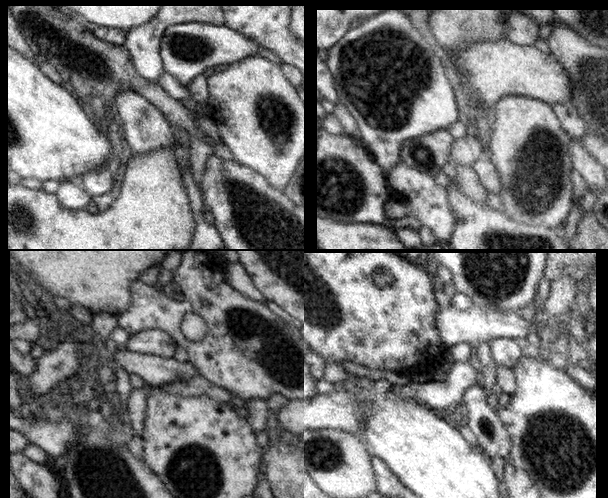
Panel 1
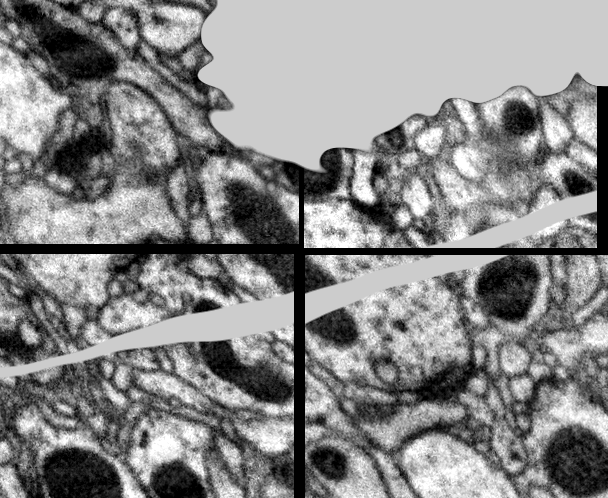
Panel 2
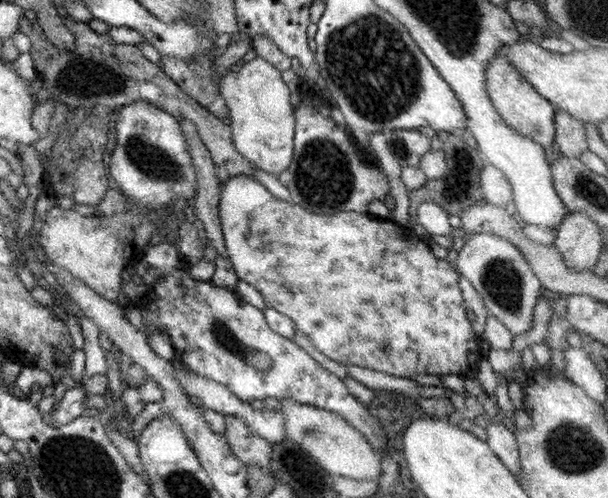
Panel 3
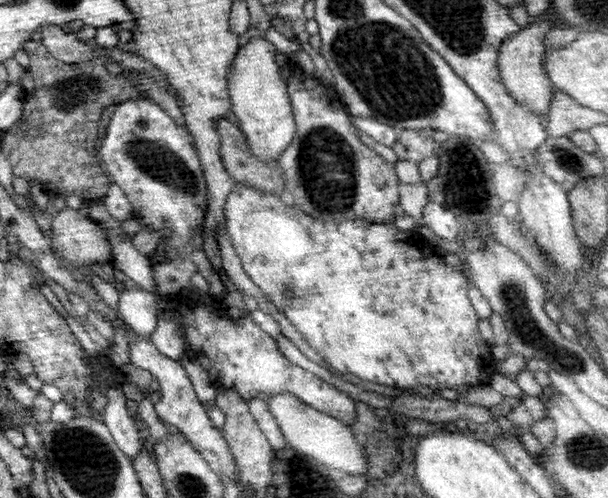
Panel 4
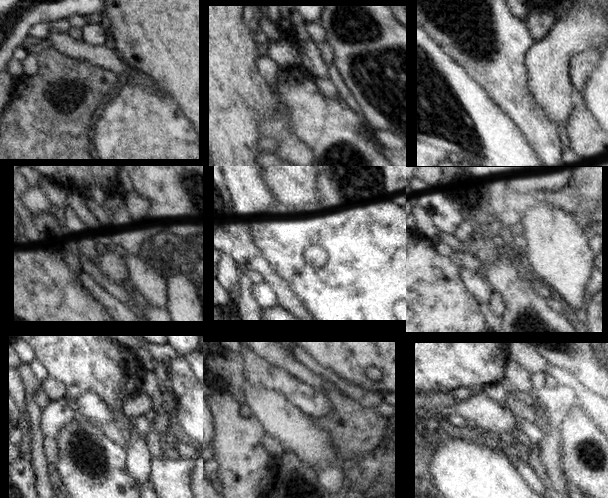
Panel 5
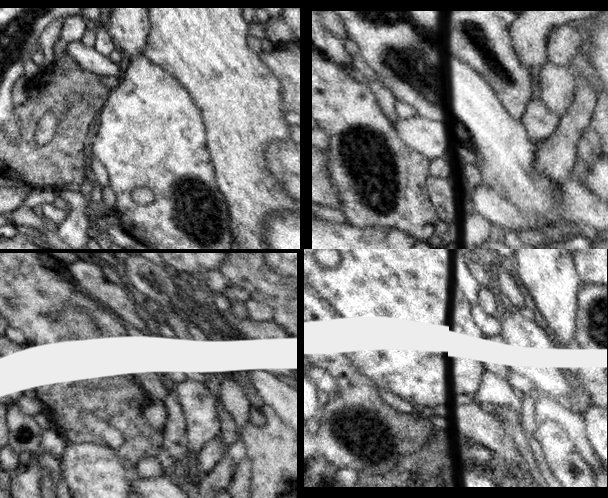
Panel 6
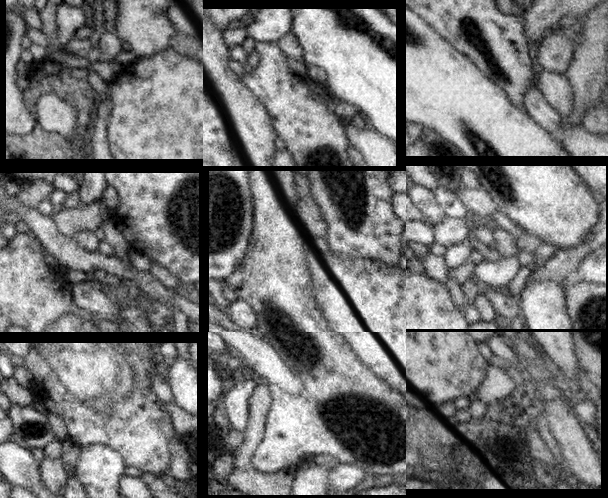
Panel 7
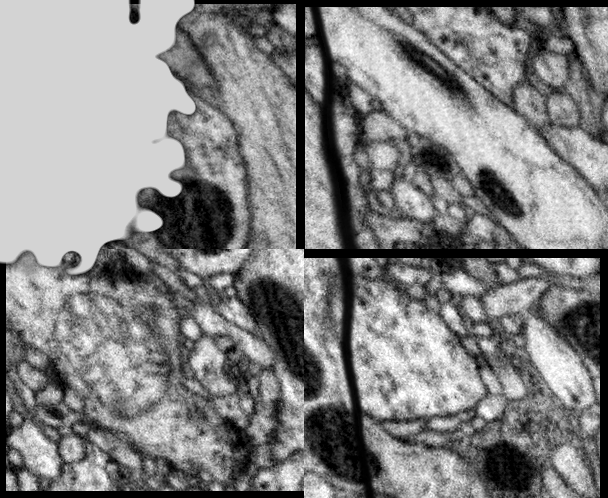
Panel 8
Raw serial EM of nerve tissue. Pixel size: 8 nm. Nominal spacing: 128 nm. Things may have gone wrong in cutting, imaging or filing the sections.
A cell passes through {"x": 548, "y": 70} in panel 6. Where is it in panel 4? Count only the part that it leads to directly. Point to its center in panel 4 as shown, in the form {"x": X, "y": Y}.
{"x": 565, "y": 116}

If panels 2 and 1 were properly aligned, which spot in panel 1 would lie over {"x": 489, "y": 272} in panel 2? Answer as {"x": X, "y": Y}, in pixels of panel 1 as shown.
{"x": 473, "y": 261}

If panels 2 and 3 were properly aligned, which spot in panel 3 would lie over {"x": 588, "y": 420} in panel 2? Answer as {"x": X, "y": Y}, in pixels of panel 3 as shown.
{"x": 577, "y": 405}

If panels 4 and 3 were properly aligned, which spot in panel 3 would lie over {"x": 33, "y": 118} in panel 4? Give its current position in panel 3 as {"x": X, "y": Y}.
{"x": 34, "y": 116}

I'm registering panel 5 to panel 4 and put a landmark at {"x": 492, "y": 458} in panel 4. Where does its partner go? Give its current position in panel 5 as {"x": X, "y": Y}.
{"x": 490, "y": 455}

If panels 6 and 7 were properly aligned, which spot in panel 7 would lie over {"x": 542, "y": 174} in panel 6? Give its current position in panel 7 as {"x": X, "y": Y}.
{"x": 551, "y": 177}

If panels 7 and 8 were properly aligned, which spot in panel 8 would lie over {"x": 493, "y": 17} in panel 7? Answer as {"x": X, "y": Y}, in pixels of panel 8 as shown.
{"x": 493, "y": 30}

